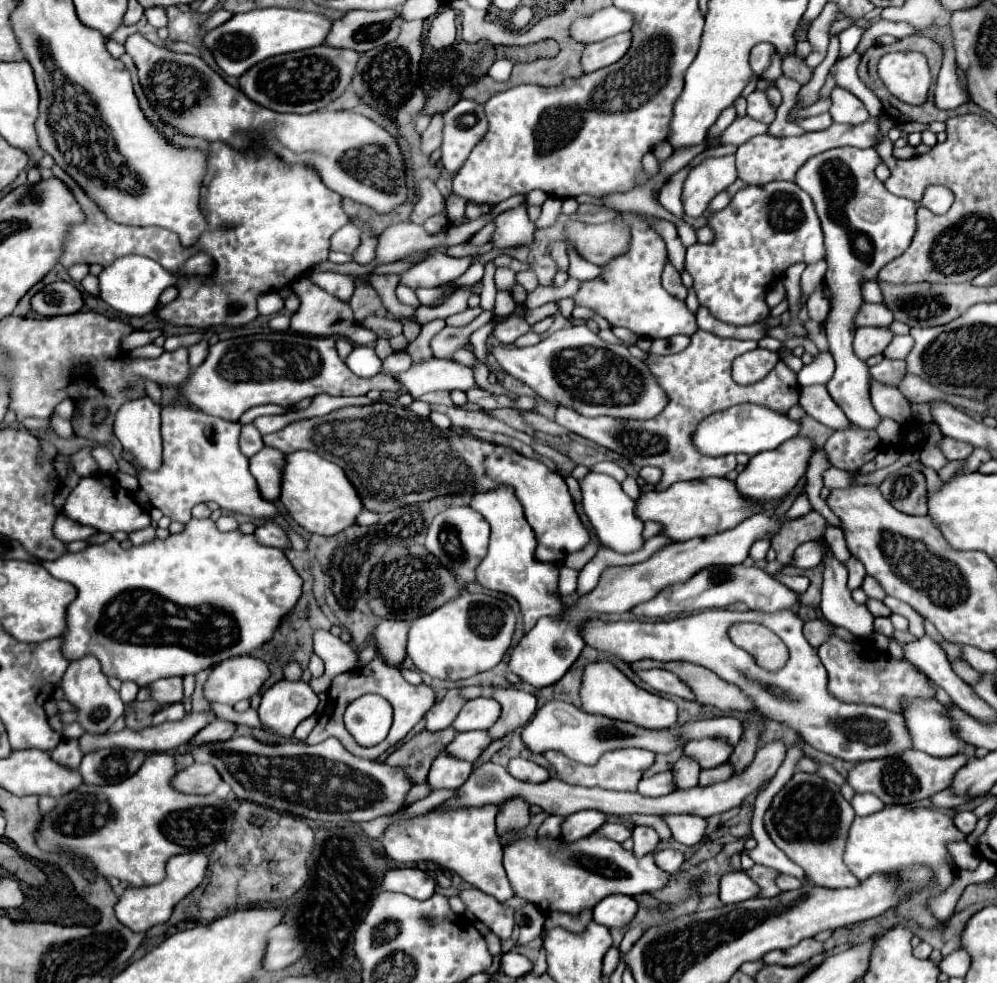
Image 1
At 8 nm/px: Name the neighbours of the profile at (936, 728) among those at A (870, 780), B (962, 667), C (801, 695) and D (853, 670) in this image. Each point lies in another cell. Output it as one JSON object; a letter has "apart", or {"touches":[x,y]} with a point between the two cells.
{"A":{"touches":[940,757]},"B":"apart","C":{"touches":[908,729]},"D":{"touches":[916,699]}}

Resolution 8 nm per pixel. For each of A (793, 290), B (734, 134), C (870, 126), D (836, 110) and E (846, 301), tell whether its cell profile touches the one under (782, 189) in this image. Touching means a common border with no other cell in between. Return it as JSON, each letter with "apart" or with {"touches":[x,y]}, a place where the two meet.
{"A":{"touches":[791,265]},"B":"apart","C":{"touches":[770,182]},"D":"apart","E":{"touches":[816,213]}}

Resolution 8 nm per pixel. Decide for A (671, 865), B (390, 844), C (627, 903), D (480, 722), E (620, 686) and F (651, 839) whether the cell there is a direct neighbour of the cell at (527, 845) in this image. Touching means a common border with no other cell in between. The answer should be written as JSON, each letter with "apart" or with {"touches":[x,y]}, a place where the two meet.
{"A":{"touches":[659,867]},"B":{"touches":[506,873]},"C":{"touches":[614,892]},"D":"apart","E":"apart","F":{"touches":[642,855]}}

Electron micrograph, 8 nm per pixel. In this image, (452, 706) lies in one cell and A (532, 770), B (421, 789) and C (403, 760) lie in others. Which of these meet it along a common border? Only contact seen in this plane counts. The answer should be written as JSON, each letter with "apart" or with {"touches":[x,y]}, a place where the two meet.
{"A":"apart","B":"apart","C":{"touches":[437,731]}}

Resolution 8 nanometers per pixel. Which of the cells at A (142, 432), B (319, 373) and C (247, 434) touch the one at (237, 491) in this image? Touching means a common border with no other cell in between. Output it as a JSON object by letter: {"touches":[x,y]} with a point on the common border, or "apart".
{"A":{"touches":[162,446]},"B":{"touches":[209,414]},"C":{"touches":[239,445]}}

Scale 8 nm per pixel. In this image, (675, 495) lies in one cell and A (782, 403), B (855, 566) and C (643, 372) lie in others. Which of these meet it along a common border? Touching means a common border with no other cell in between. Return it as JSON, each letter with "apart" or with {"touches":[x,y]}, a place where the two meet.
{"A":{"touches":[688,480]},"B":"apart","C":"apart"}

